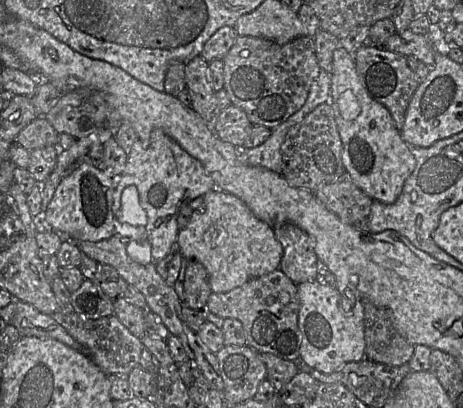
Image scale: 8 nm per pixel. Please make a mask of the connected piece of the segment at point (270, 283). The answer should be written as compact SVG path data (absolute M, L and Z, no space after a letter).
M281 269L253 278L231 291L212 292L205 309L223 319L238 319L246 332L247 345L258 353L271 353L297 363L301 361L298 286Z

